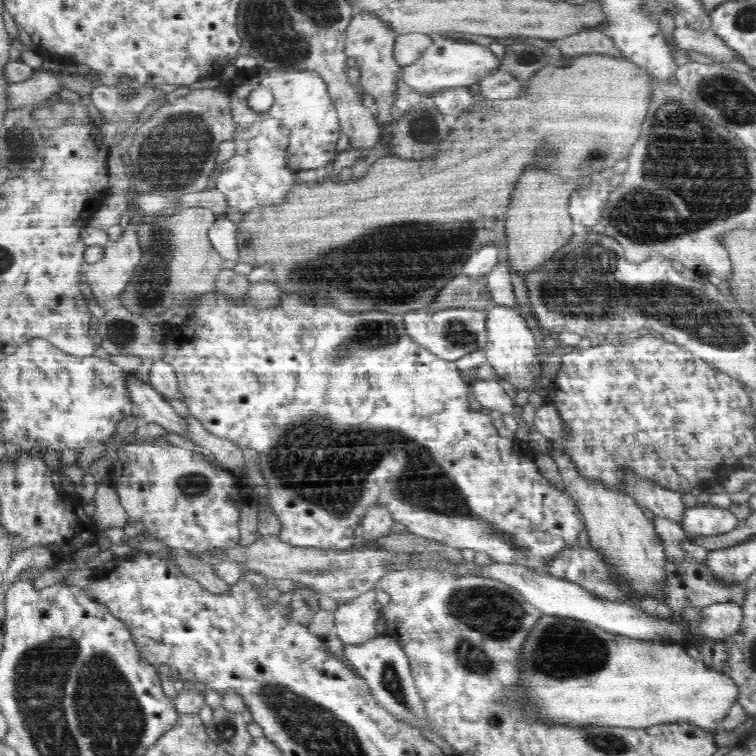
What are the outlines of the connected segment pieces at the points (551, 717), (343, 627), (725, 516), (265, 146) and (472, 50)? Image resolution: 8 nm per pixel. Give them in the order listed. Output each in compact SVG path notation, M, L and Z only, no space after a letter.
M542 613L542 616L538 619L538 622L530 629L526 642L524 642L524 648L522 648L522 654L520 654L520 682L519 686L523 688L523 697L521 701L516 701L516 697L508 695L504 697L501 702L503 706L519 706L519 712L525 714L527 722L546 722L546 724L560 724L560 726L621 726L622 728L648 728L649 726L656 726L664 723L678 723L688 722L694 725L699 725L700 728L707 730L708 732L716 731L717 725L721 723L723 718L728 714L728 710L732 704L734 704L736 697L738 696L738 689L735 682L725 674L720 674L712 667L708 667L702 662L694 662L684 649L682 645L677 642L672 645L663 645L655 640L640 640L625 637L624 635L610 633L606 630L598 628L596 625L578 621L576 618L556 618L556 616L548 616Z
M374 590L366 592L358 599L338 604L333 612L335 633L349 644L362 644L377 636L376 620L381 617L382 606L378 604Z
M697 504L684 510L683 530L695 536L717 536L738 527L736 516L728 509L711 504Z
M268 117L268 120L256 120L248 128L237 127L232 138L235 154L221 164L222 170L216 179L216 188L226 197L230 210L246 214L258 206L282 204L296 182L316 184L324 175L319 169L291 170L287 166L289 130L277 119Z
M434 37L433 44L412 64L402 68L402 79L418 94L429 98L432 93L447 88L469 87L478 84L486 74L501 67L501 61L489 48L474 42Z

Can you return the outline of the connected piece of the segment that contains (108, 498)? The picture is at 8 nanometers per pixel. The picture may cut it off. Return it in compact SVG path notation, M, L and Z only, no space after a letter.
M105 480L98 483L93 504L96 506L93 514L93 522L97 531L105 531L106 528L125 529L130 520L125 508L119 500L118 494Z

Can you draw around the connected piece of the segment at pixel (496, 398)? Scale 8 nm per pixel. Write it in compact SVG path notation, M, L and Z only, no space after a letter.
M473 379L470 385L478 404L484 408L498 410L502 414L511 414L514 410L514 401L510 399L502 385L494 379Z

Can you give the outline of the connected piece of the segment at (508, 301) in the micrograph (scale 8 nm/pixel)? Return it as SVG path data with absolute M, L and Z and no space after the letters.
M508 261L498 262L486 276L486 288L490 291L490 299L497 305L503 305L519 310L514 289L512 287L510 266Z

